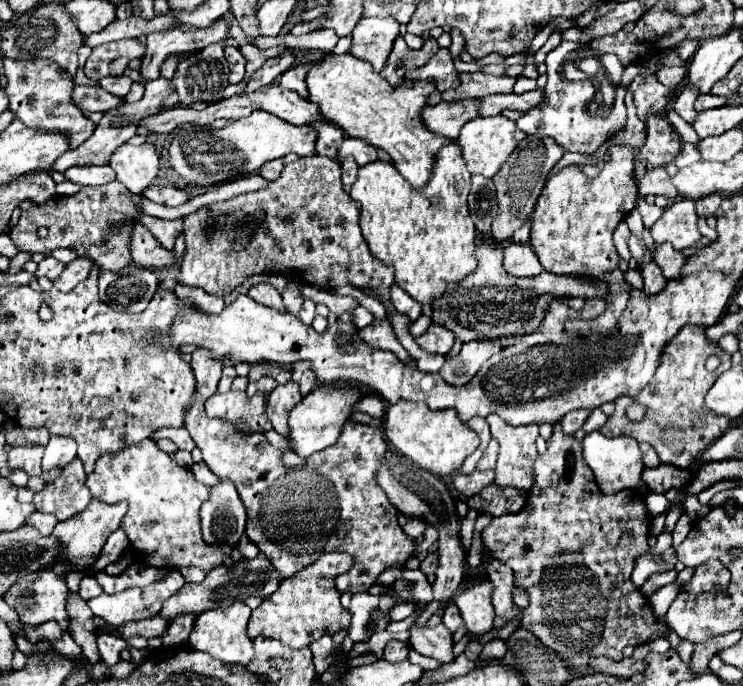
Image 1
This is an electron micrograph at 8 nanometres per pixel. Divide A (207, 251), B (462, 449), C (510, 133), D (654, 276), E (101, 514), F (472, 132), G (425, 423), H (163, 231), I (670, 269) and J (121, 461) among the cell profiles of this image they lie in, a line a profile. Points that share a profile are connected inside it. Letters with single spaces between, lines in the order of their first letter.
A
B G
C F
D
E
H
I
J

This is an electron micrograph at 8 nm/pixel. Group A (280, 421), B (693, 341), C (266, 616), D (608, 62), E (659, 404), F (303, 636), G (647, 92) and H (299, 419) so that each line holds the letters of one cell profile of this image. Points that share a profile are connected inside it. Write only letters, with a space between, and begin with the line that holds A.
A
B E
C F
D
G
H

